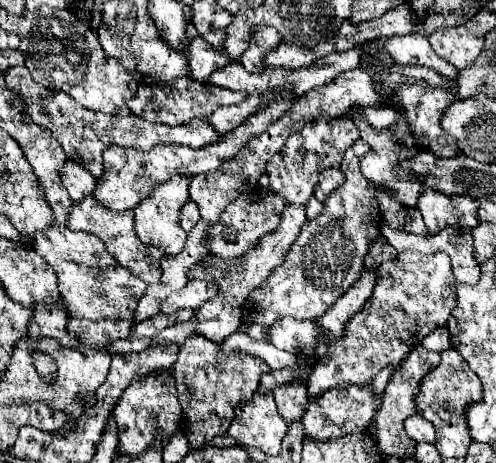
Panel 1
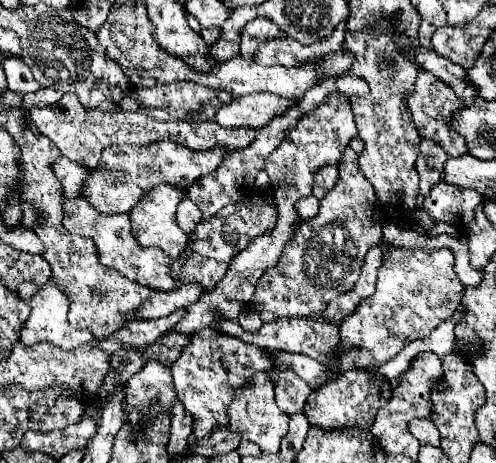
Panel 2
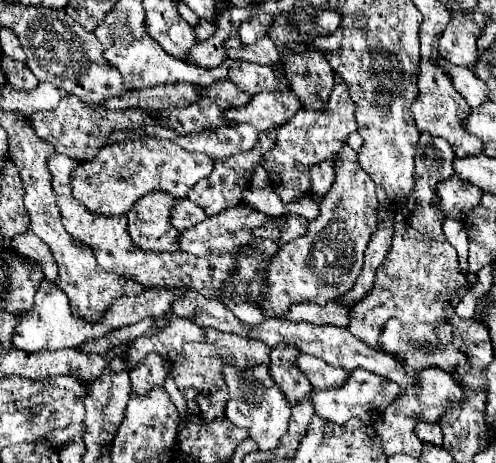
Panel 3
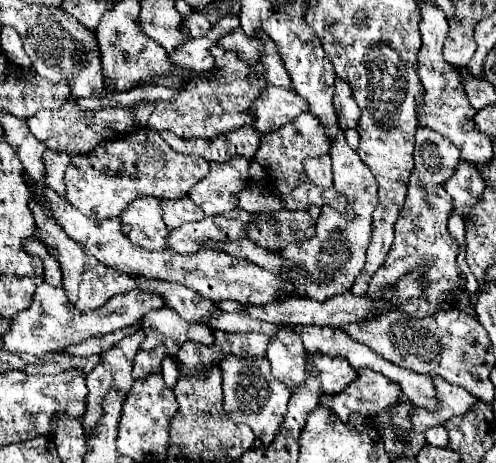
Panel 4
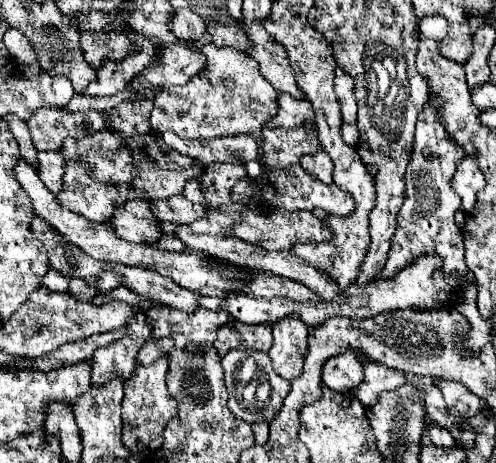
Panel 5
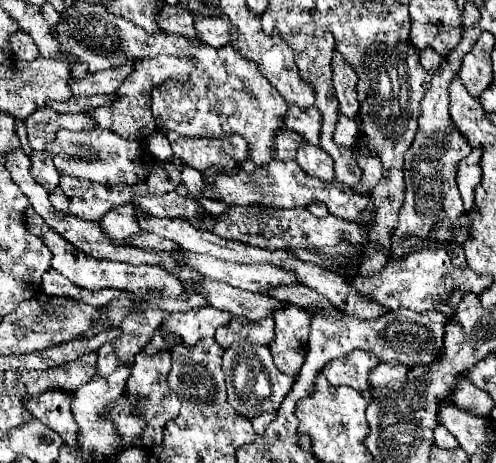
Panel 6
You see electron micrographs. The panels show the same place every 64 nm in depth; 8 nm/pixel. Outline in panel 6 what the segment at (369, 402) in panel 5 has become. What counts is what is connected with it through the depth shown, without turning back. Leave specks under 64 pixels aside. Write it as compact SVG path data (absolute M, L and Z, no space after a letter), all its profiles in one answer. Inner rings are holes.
M378 364L368 374L368 386L370 386L370 390L384 388L384 386L388 386L392 382L404 380L406 372L408 372L408 368L404 364Z

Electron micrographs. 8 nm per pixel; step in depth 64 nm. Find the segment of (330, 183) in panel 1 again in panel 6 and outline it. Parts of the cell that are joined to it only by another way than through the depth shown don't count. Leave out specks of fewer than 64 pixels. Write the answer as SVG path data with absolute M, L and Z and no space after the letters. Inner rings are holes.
M304 144L296 154L296 162L308 176L316 176L326 182L334 180L334 160L320 146Z

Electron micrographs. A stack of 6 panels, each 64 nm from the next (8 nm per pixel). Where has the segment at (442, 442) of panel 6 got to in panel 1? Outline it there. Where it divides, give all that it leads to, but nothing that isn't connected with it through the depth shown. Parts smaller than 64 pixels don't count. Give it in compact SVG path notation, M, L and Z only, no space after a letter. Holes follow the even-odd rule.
M420 414L406 418L404 428L406 428L406 434L408 434L414 442L428 442L428 444L434 444L434 440L436 440L434 426L432 426L428 420L424 420Z

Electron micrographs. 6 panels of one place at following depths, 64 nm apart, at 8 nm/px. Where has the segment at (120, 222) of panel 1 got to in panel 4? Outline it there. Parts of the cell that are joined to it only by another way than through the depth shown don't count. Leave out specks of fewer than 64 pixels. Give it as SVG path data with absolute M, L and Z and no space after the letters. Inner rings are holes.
M44 188L42 194L50 202L50 206L54 210L54 218L62 224L64 232L74 242L78 242L80 246L90 250L96 256L96 260L100 260L104 266L114 268L118 272L126 272L128 276L146 276L146 280L176 282L176 284L184 284L184 286L196 290L200 296L204 296L208 300L214 300L214 302L238 300L248 306L268 304L280 292L284 292L288 296L294 294L294 286L290 280L286 280L274 272L266 272L264 268L260 268L256 264L248 264L248 260L236 260L236 258L228 256L226 252L212 252L210 248L200 248L196 254L176 254L172 250L148 252L144 248L136 248L124 236L124 232L120 232L120 218L108 218L108 220L98 222L98 220L92 220L92 218L76 212L76 208L72 208L72 204L68 204L68 200L64 200L64 196L58 196L50 188Z

